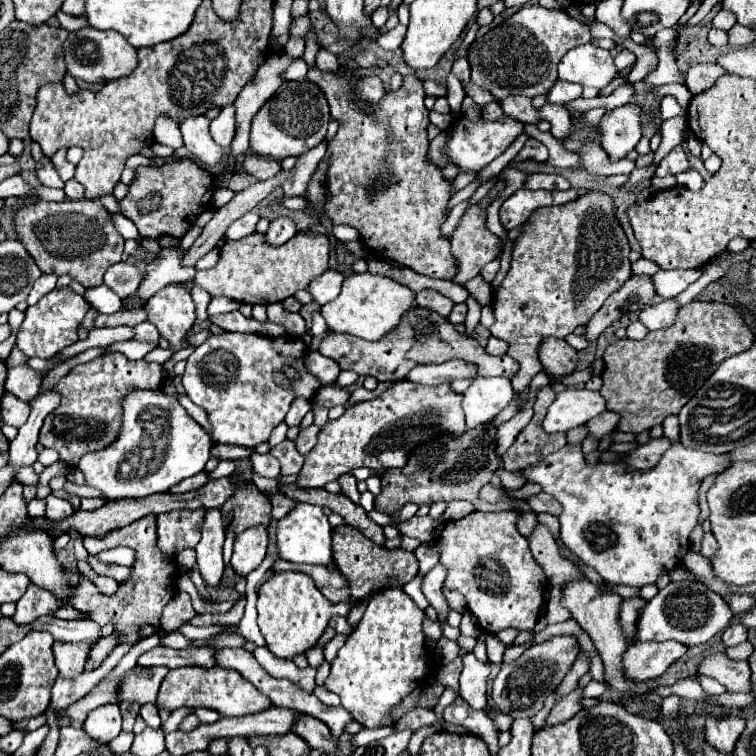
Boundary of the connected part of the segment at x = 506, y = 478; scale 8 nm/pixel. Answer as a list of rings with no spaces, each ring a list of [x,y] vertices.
[[[501,468],[499,471],[499,477],[503,485],[509,486],[509,488],[512,490],[515,490],[515,486],[524,486],[525,484],[525,481],[519,474],[519,472],[517,473],[507,472],[504,468]]]

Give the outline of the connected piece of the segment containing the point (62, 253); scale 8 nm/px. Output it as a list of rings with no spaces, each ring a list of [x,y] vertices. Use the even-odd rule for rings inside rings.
[[[65,200],[65,202],[37,202],[23,206],[13,214],[13,228],[17,240],[33,256],[35,264],[45,274],[69,274],[87,288],[103,284],[103,274],[109,266],[121,262],[125,238],[117,232],[111,214],[99,200]]]

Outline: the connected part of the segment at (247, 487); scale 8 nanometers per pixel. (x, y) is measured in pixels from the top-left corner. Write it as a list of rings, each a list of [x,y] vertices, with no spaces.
[[[247,482],[235,490],[235,496],[223,504],[225,528],[239,534],[249,526],[271,524],[271,502],[261,494],[255,484]]]

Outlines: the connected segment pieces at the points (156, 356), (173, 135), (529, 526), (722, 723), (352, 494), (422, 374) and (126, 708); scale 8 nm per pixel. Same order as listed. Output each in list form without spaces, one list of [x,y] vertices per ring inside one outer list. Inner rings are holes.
[[[154,348],[151,352],[149,352],[144,359],[148,362],[157,362],[159,364],[163,364],[168,361],[174,354],[174,351],[171,348]]]
[[[159,118],[157,126],[155,126],[155,138],[159,144],[171,146],[173,150],[179,150],[183,146],[183,138],[179,132],[179,126],[171,120],[171,118]]]
[[[517,512],[519,514],[519,532],[523,534],[523,536],[529,536],[531,534],[531,530],[535,528],[535,522],[537,522],[537,516],[533,514],[533,512]]]
[[[729,716],[729,718],[707,718],[707,732],[705,738],[707,742],[723,752],[723,754],[733,754],[735,744],[741,736],[745,728],[745,720],[737,718],[737,716]]]
[[[343,474],[337,480],[343,490],[343,493],[349,497],[355,504],[359,504],[360,493],[357,489],[357,480],[351,474]]]
[[[453,360],[445,364],[421,364],[407,374],[407,380],[415,384],[443,384],[457,378],[473,378],[473,366]]]
[[[119,702],[121,706],[121,714],[123,714],[123,730],[131,732],[133,730],[133,722],[139,716],[139,706],[137,702]]]

